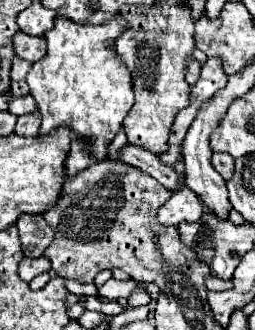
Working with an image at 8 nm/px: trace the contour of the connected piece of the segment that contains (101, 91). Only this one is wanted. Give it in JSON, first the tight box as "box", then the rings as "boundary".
{"box":[28,16,134,176],"boundary":[[[64,16],[56,18],[52,30],[44,32],[48,52],[42,60],[34,62],[28,72],[30,94],[38,102],[42,112],[40,134],[50,134],[62,124],[76,130],[78,138],[72,142],[72,150],[66,160],[66,176],[76,176],[90,162],[104,160],[108,156],[108,144],[122,128],[122,120],[134,104],[132,74],[116,54],[116,40],[128,28],[122,16],[114,16],[104,24],[80,24]]]}

